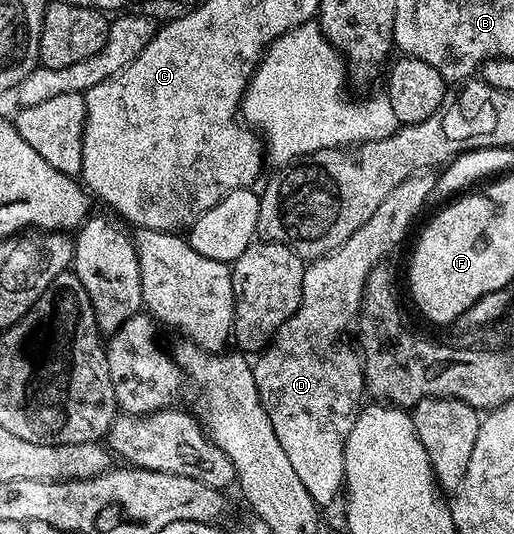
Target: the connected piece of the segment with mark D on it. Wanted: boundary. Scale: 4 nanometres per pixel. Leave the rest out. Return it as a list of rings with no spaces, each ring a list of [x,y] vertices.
[[[433,170],[417,172],[414,176],[407,177],[403,182],[399,182],[399,186],[395,186],[395,190],[391,190],[391,194],[387,194],[387,198],[383,198],[383,202],[379,205],[379,210],[375,210],[375,214],[371,214],[371,218],[367,218],[367,222],[363,222],[363,226],[359,226],[359,230],[355,230],[355,234],[351,234],[351,238],[347,238],[347,242],[340,244],[335,250],[331,250],[326,256],[319,256],[316,260],[306,263],[305,273],[303,274],[303,290],[301,291],[301,301],[297,309],[293,311],[293,315],[277,329],[277,333],[273,335],[269,342],[268,348],[264,349],[256,357],[255,363],[252,365],[253,377],[255,378],[255,386],[257,393],[261,399],[263,410],[267,414],[267,418],[271,424],[271,430],[275,430],[275,438],[279,438],[279,446],[283,446],[283,451],[287,453],[287,462],[291,462],[291,467],[295,469],[295,474],[299,478],[299,482],[303,482],[303,486],[307,490],[307,494],[311,494],[311,498],[318,506],[325,506],[333,499],[338,499],[339,493],[343,488],[345,479],[345,440],[349,436],[349,431],[355,419],[355,413],[358,411],[357,391],[362,391],[363,377],[361,374],[361,357],[358,349],[352,343],[345,341],[345,331],[350,331],[351,325],[354,323],[355,317],[361,306],[361,298],[365,292],[365,280],[369,277],[370,272],[382,263],[381,260],[401,239],[405,236],[405,231],[413,224],[413,219],[421,212],[421,207],[426,206],[432,188],[436,184],[438,173]]]

